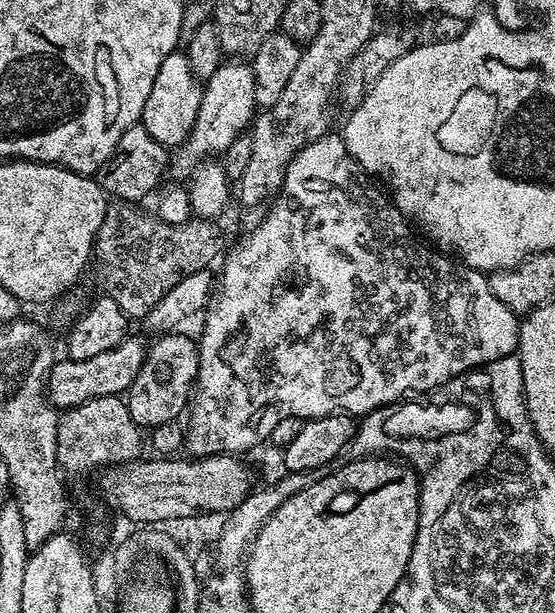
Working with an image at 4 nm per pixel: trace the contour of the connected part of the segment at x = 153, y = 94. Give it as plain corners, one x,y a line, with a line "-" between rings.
176,51
169,54
157,71
157,79
153,79
153,88
149,91
149,99
145,99
145,107
141,124
157,143
168,147
182,146
193,131
193,123
197,119
197,111
201,107
203,85
195,77
191,64
187,62
187,54

